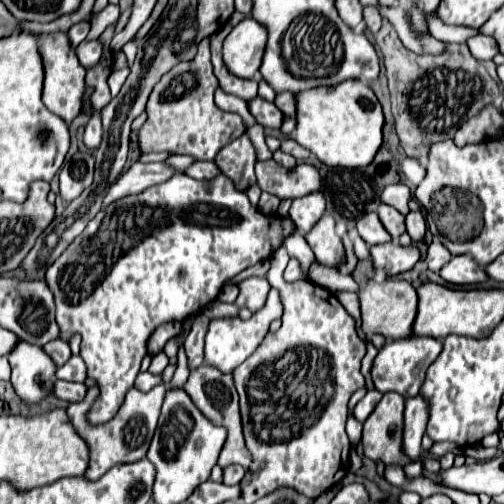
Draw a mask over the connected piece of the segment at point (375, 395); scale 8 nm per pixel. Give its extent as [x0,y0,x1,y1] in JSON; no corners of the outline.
[354,390,382,422]

